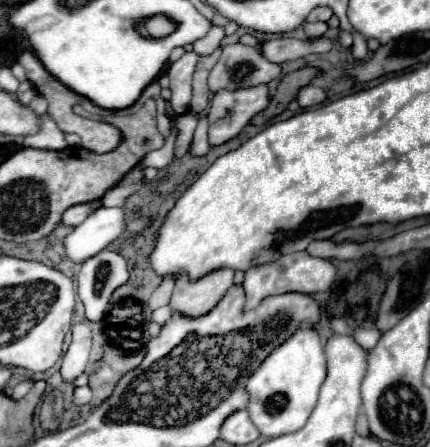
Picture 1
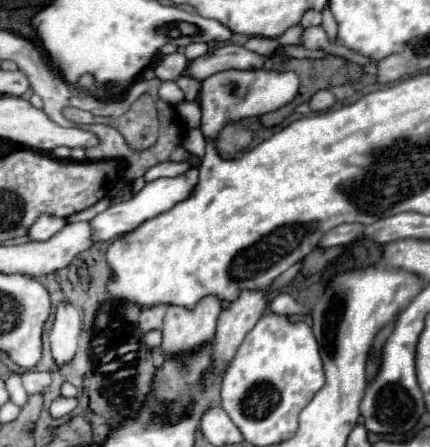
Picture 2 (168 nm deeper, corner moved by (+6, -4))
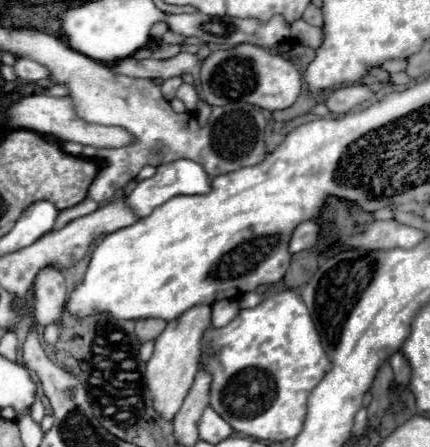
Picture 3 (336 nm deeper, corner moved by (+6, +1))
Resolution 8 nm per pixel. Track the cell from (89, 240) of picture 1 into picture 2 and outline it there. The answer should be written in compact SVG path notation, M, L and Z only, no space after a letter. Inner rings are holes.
M191 167L191 169L187 169L185 173L181 173L177 177L165 177L165 179L157 179L157 181L151 181L151 183L145 183L145 187L137 195L133 195L127 201L111 203L109 209L105 209L105 213L99 213L91 221L91 225L93 225L93 239L95 241L111 241L111 239L115 239L119 235L125 235L125 233L133 231L143 221L147 221L147 219L151 219L151 217L155 217L159 213L169 211L177 203L189 199L189 195L193 193L197 181L199 181L199 169Z

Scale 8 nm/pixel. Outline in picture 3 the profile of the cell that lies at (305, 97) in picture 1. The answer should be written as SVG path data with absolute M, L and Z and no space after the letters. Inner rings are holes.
M353 84L353 86L339 86L331 90L331 94L325 100L325 106L331 110L331 114L339 116L355 108L357 104L365 102L367 98L373 96L373 90L367 88L365 84Z

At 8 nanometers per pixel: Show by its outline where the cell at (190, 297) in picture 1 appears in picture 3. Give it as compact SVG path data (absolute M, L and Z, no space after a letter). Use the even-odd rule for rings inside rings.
M199 304L197 308L191 308L189 312L185 312L185 316L179 316L177 320L167 322L165 332L161 332L161 336L157 336L155 340L155 352L147 362L145 378L155 398L157 412L167 420L175 418L175 414L183 404L183 398L187 396L187 390L193 384L195 372L199 368L199 358L203 352L203 346L201 346L203 334L209 326L211 326L211 306Z

